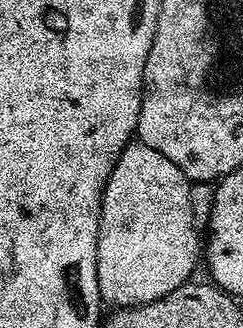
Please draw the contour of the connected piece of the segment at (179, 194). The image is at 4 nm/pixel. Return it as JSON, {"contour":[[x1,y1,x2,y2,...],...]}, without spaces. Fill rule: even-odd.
{"contour":[[132,141,122,150,102,195,98,226,97,279,103,302,134,307,189,282,200,259,190,184,180,167,156,149]]}

